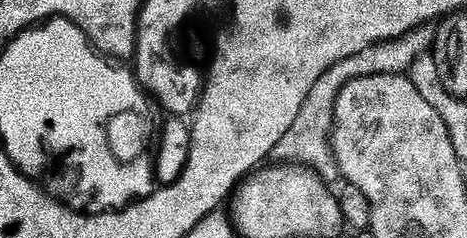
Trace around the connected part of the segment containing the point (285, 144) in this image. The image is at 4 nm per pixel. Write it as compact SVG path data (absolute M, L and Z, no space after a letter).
M431 23L417 26L403 34L401 38L375 43L369 49L361 50L353 57L331 66L310 89L291 128L274 146L272 158L279 163L310 167L327 186L334 186L337 181L339 183L341 176L331 148L331 133L335 124L336 99L341 89L354 80L364 79L367 76L395 75L402 74L407 68L410 70L415 65L413 64L415 59L426 52L428 54L434 46L436 30L436 26Z

